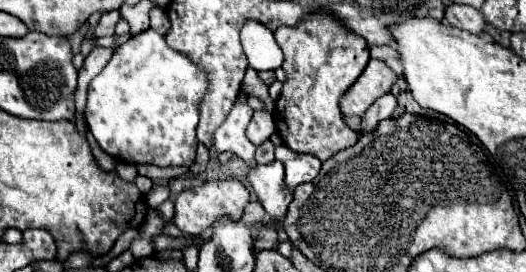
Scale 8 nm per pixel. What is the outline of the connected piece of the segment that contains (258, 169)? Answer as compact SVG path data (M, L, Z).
M273 161L269 165L255 165L247 171L247 179L259 197L259 203L265 207L271 217L285 217L287 205L293 199L293 193L285 187L285 171L281 161Z

